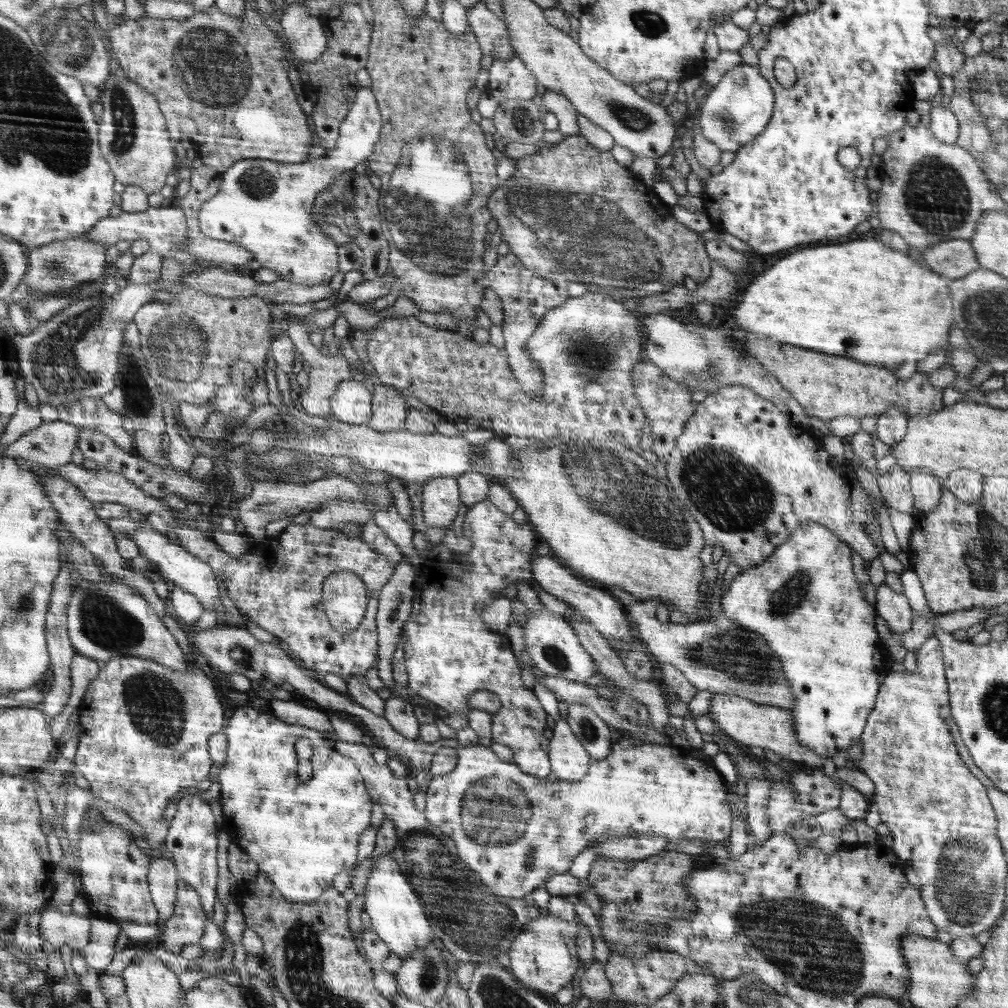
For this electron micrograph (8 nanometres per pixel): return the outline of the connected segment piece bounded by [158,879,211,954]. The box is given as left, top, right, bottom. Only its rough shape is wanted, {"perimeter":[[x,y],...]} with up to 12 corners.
{"perimeter":[[181,879],[175,916],[158,944],[180,954],[198,944],[209,916],[201,894]]}

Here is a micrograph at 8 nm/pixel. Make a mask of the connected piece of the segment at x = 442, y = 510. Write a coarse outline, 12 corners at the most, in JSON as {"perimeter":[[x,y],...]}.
{"perimeter":[[456,478],[423,483],[423,521],[450,527],[463,510]]}

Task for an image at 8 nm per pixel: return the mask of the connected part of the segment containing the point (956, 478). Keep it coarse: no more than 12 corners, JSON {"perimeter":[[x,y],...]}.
{"perimeter":[[960,469],[946,477],[960,502],[976,502],[985,489],[985,476]]}

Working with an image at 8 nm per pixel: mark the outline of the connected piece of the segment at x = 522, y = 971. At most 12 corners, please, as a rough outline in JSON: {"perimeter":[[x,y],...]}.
{"perimeter":[[543,912],[507,953],[536,992],[558,994],[580,970],[576,932]]}

